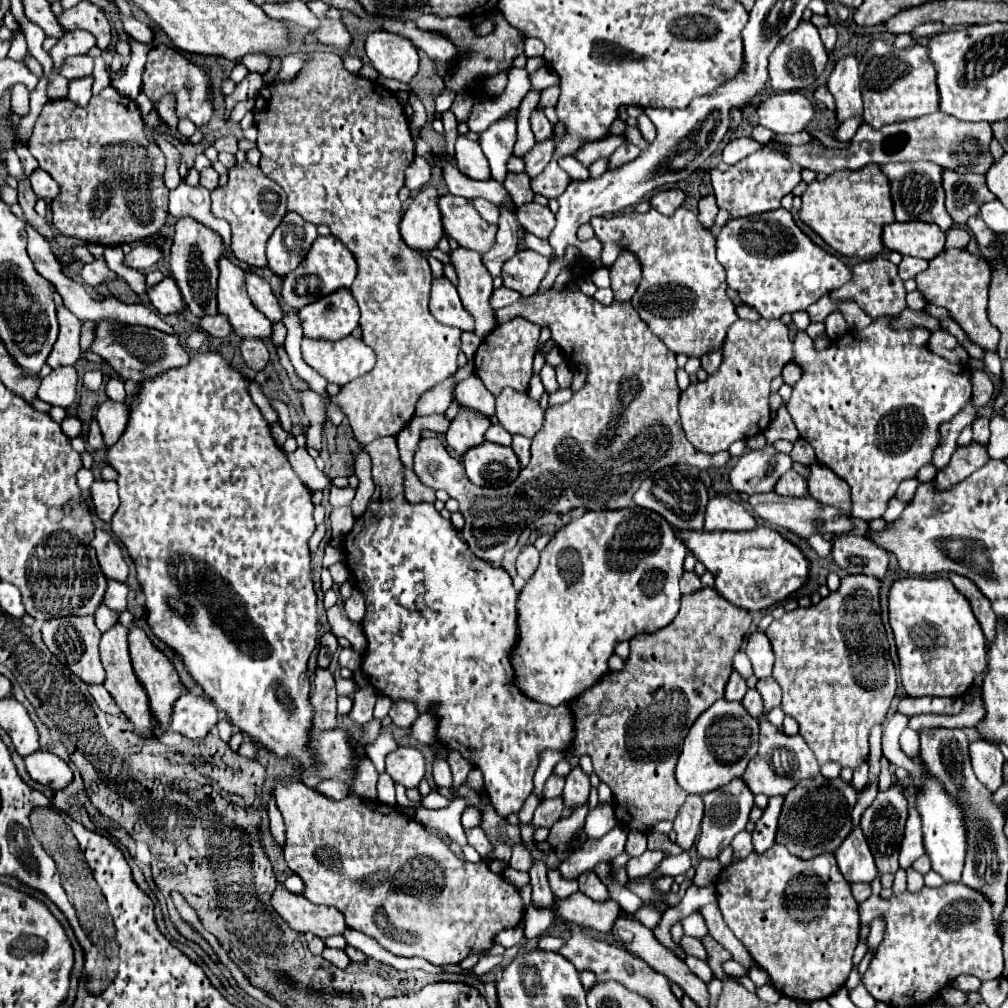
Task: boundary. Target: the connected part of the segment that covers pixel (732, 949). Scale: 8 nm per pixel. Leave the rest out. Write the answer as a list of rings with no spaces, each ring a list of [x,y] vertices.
[[[716,902],[700,908],[702,916],[706,918],[706,924],[708,924],[708,930],[710,930],[710,936],[714,936],[730,954],[736,962],[740,962],[746,970],[752,968],[752,956],[748,954],[746,946],[732,934],[732,930],[726,926],[722,914],[720,914],[720,908]]]

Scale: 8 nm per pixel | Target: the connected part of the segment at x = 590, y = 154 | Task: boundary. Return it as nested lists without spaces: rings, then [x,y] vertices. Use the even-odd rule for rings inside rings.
[[[608,134],[606,138],[602,140],[596,140],[596,142],[588,142],[586,146],[582,146],[582,150],[576,152],[576,158],[584,164],[584,166],[590,166],[594,160],[598,158],[610,158],[610,154],[622,146],[622,142],[626,142],[626,136],[620,134]]]

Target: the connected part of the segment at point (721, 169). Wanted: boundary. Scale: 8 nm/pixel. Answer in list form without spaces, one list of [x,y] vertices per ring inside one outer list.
[[[760,150],[754,154],[776,154],[776,160],[768,158],[768,156],[750,156],[750,158],[740,160],[734,166],[720,162],[714,168],[712,186],[714,186],[714,194],[718,198],[718,208],[728,210],[730,218],[746,218],[752,214],[762,214],[762,212],[780,208],[782,196],[790,194],[792,188],[800,182],[802,168],[798,164],[786,160],[786,156],[782,152]]]

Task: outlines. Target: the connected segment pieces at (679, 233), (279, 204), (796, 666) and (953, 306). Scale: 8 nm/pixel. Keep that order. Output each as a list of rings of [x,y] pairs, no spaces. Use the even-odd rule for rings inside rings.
[[[684,206],[672,216],[662,216],[654,208],[646,214],[630,210],[610,218],[594,216],[590,224],[604,242],[600,256],[603,267],[609,269],[622,248],[638,254],[642,262],[642,282],[632,296],[632,304],[668,350],[696,358],[702,358],[710,350],[722,350],[726,330],[738,320],[738,314],[726,294],[724,268],[716,260],[716,234],[706,230],[694,212]]]
[[[242,162],[230,168],[228,184],[212,192],[212,214],[230,222],[232,250],[236,258],[248,266],[266,266],[266,242],[286,214],[286,192],[274,180],[264,176],[258,166]]]
[[[860,574],[844,576],[836,592],[830,592],[816,606],[786,612],[768,626],[766,636],[776,654],[772,678],[784,692],[782,710],[800,724],[800,736],[816,754],[818,764],[836,762],[852,770],[866,764],[870,730],[886,720],[890,702],[896,696],[896,674],[888,654],[888,638],[880,610],[880,580]]]
[[[942,250],[942,254],[932,258],[930,266],[916,276],[916,284],[928,304],[944,306],[950,310],[952,318],[968,334],[970,342],[986,350],[996,350],[1000,334],[998,328],[988,320],[988,282],[984,282],[990,280],[988,276],[990,268],[982,256],[968,254],[966,250]]]

